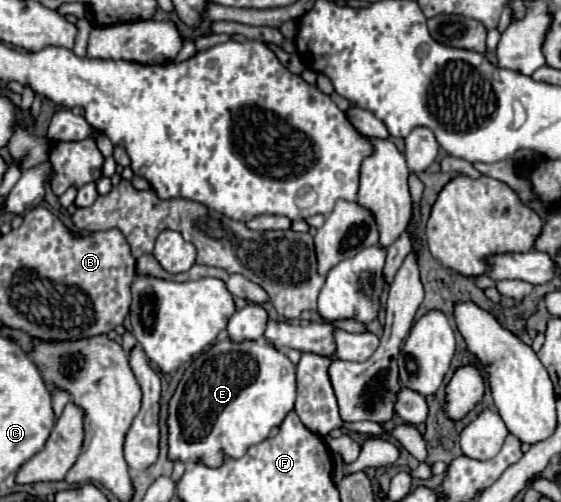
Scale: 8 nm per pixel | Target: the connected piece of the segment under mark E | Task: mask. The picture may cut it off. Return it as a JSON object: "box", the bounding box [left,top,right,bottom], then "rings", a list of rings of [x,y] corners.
{"box":[168,339,296,467],"rings":[[[224,339],[200,353],[184,371],[168,403],[168,459],[182,463],[206,463],[222,467],[226,459],[240,459],[246,449],[268,437],[270,429],[280,425],[294,409],[296,365],[272,343]]]}

